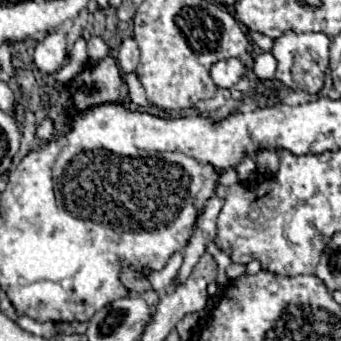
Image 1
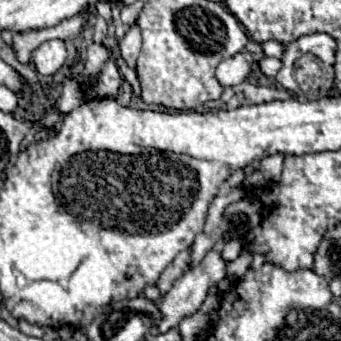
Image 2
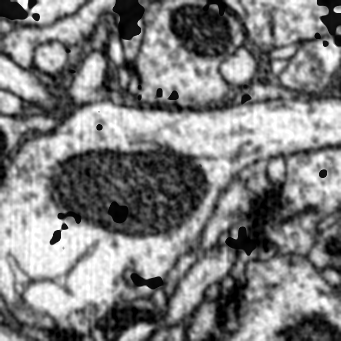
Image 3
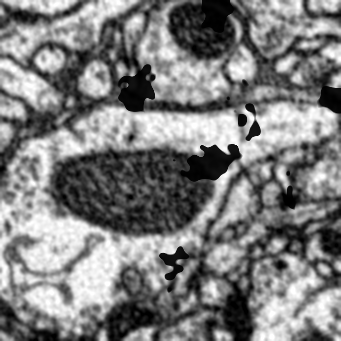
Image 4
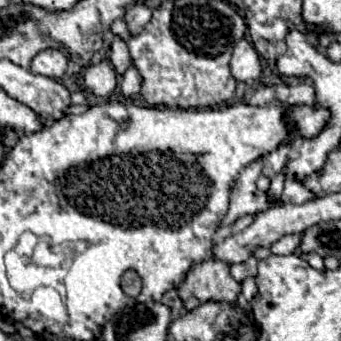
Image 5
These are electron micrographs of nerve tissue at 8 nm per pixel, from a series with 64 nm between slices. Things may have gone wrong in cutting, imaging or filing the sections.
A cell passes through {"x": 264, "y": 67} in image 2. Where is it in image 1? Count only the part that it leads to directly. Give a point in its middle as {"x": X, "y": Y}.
{"x": 265, "y": 65}

